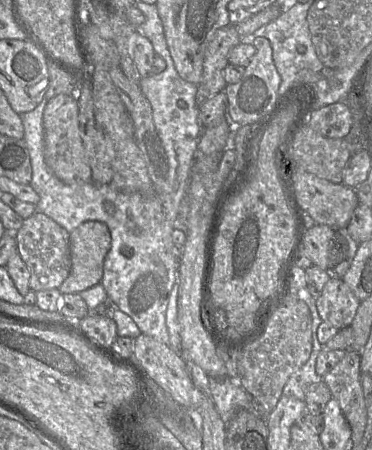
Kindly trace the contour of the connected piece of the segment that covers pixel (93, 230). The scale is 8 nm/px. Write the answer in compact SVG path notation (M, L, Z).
M85 221L70 236L71 270L59 286L60 293L79 293L100 283L104 259L111 247L108 227L99 221Z

